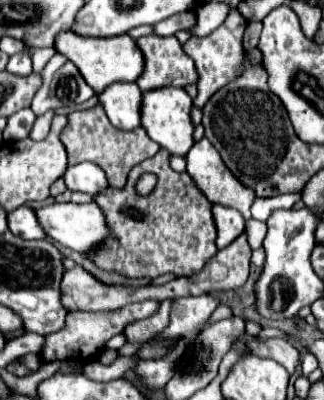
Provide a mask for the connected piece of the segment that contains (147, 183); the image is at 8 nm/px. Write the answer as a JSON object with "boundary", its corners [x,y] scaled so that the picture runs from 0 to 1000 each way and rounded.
{"boundary":[[[438,435],[420,455],[420,480],[438,485],[438,490],[444,485],[457,490],[475,470],[481,470],[481,435]]]}

